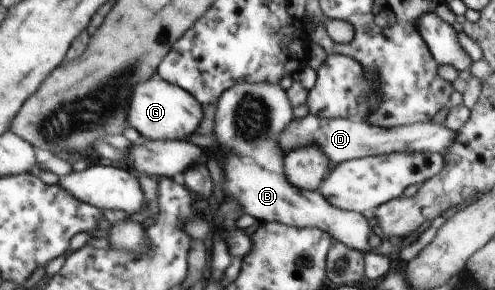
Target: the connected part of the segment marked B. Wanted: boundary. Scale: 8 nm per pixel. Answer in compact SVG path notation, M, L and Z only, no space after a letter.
M238 82L231 89L225 89L216 104L212 127L213 137L215 145L219 147L219 144L223 144L227 148L227 150L222 151L226 154L226 160L229 160L229 164L223 168L225 180L222 183L222 192L225 194L224 197L235 199L237 204L242 206L242 214L247 213L254 216L259 224L275 221L290 227L315 227L322 231L328 231L335 241L367 254L370 227L361 213L338 209L326 198L322 198L317 190L301 190L288 182L283 170L283 156L285 155L280 153L276 138L279 133L284 132L294 114L291 114L291 105L286 91L279 83L249 84Z

